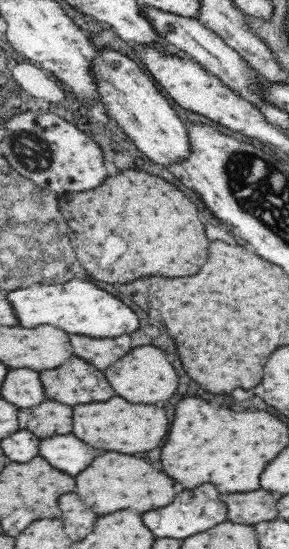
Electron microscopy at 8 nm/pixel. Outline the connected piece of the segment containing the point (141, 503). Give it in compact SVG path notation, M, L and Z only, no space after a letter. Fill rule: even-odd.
M106 451L104 455L96 457L90 467L76 475L76 493L98 515L108 515L120 509L136 509L144 513L150 509L166 507L176 495L174 485L176 483L166 473L156 471L148 461L132 455L120 455L114 451Z

